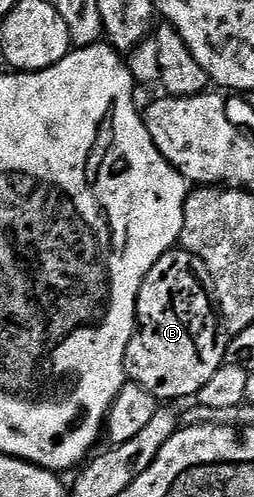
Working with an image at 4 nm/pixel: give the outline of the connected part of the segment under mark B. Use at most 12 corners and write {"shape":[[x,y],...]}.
{"shape":[[206,261],[146,273],[127,378],[157,401],[199,396],[229,334]]}

